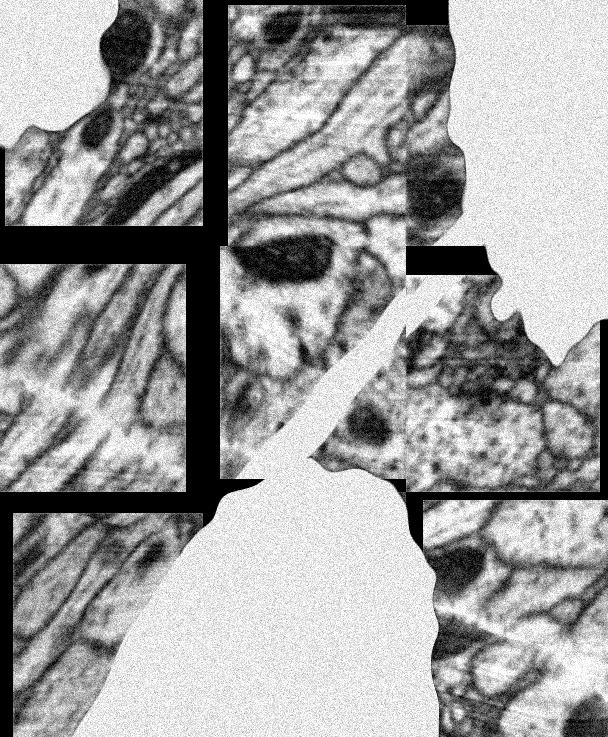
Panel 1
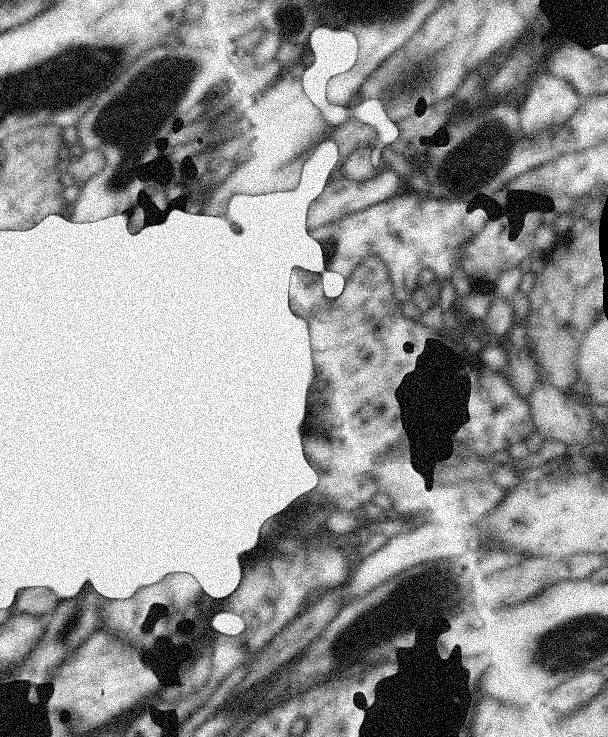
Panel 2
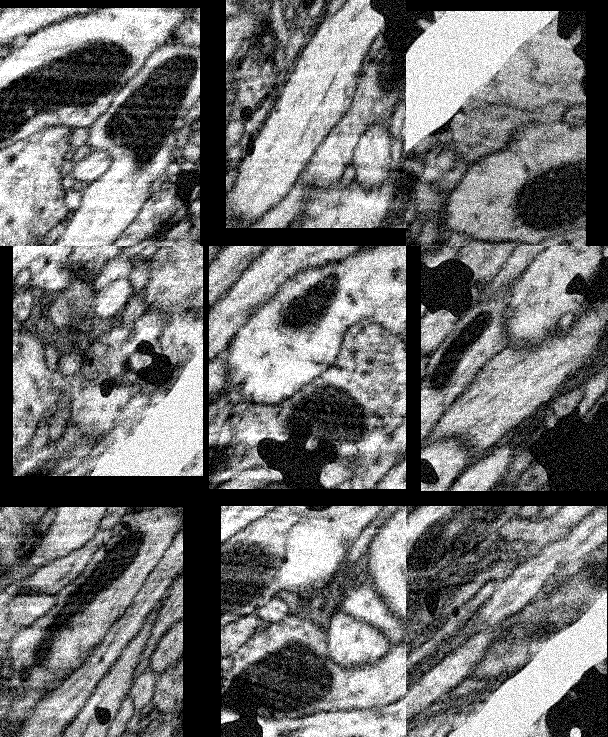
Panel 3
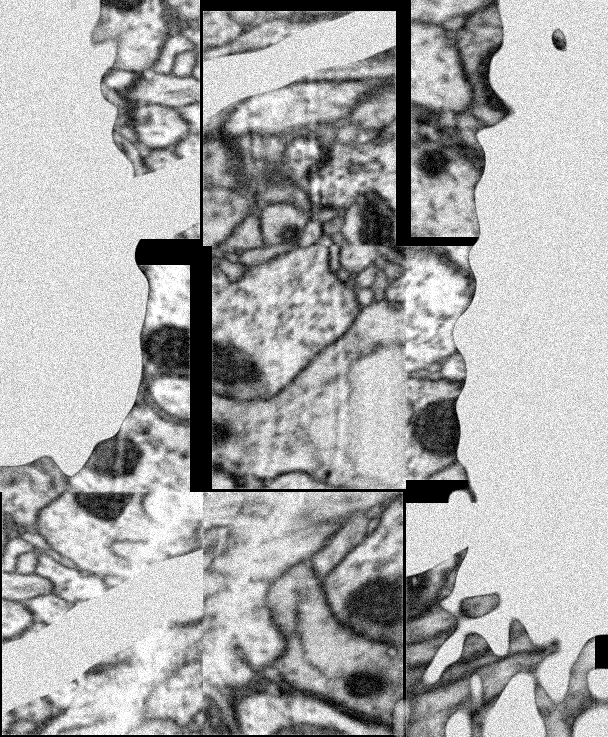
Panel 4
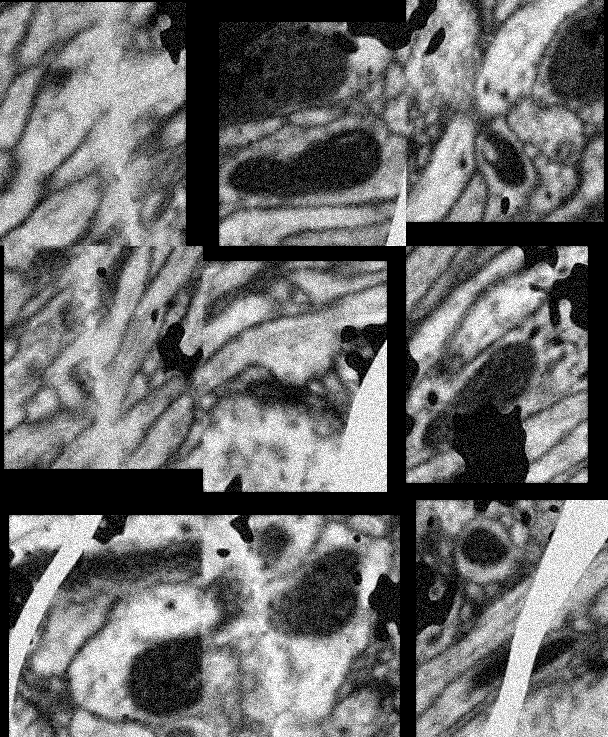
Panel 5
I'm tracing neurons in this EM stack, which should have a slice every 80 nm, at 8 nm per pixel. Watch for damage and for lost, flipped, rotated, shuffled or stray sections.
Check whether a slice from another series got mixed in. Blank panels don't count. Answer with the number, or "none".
4

